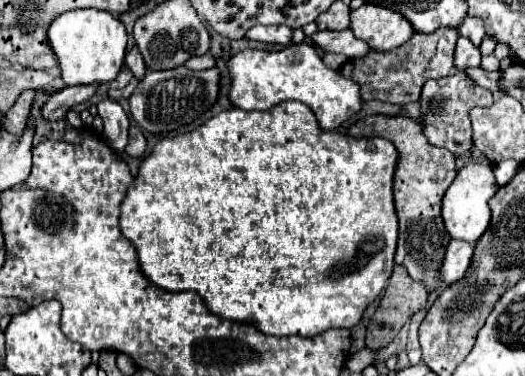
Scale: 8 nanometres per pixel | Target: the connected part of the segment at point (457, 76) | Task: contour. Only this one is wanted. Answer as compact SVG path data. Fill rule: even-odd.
M453 69L443 79L429 79L423 85L423 93L421 93L421 99L419 99L421 113L423 113L423 123L425 123L423 133L425 133L427 141L435 147L449 149L455 157L467 155L469 149L473 147L469 111L473 107L489 107L491 103L493 103L491 91L475 85L463 71Z

